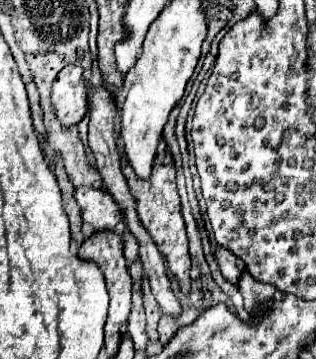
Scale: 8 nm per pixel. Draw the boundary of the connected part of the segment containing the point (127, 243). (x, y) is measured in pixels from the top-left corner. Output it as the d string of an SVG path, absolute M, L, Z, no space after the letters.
M124 230L122 238L124 238L124 256L126 256L126 262L128 264L138 262L138 242L134 240L134 236L130 236L130 230Z

